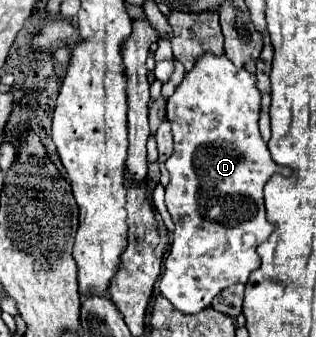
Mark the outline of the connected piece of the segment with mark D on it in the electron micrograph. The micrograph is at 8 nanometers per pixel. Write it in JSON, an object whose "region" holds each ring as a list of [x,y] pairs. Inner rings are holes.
{"region":[[[202,55],[194,67],[184,75],[174,95],[168,99],[168,121],[172,125],[174,153],[166,161],[170,171],[170,185],[166,189],[166,207],[176,225],[170,255],[164,263],[160,279],[160,293],[184,313],[198,313],[210,307],[212,299],[234,283],[246,283],[250,273],[260,267],[256,247],[268,239],[272,225],[264,215],[262,187],[278,171],[272,163],[270,151],[260,137],[260,91],[256,89],[256,77],[248,71],[226,63],[226,57]]]}

